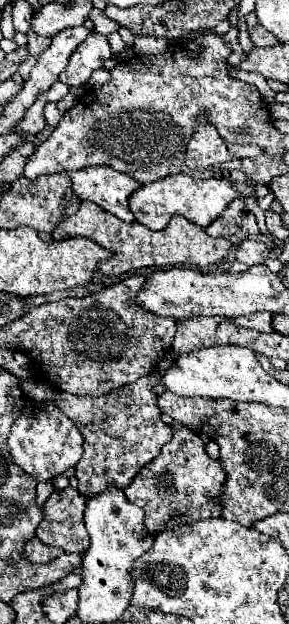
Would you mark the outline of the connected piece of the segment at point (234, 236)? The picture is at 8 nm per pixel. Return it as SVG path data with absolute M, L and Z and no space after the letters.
M240 197L230 201L226 211L214 223L210 223L206 233L210 237L228 239L232 245L240 245L244 239L250 237L258 239L260 231L256 227L256 219L252 217L252 213L244 213L244 207L246 203Z

